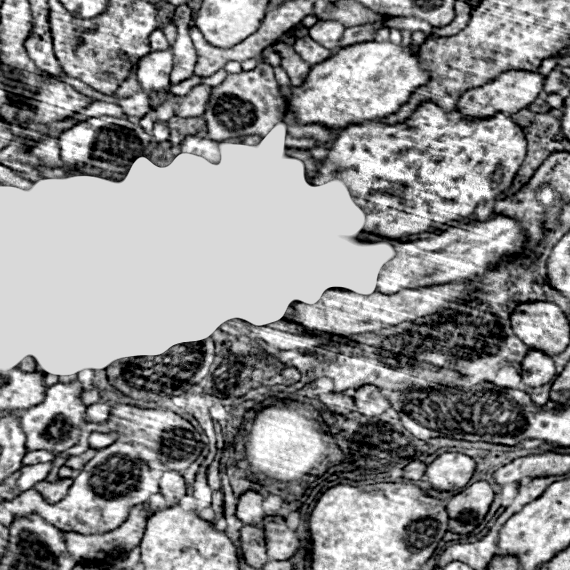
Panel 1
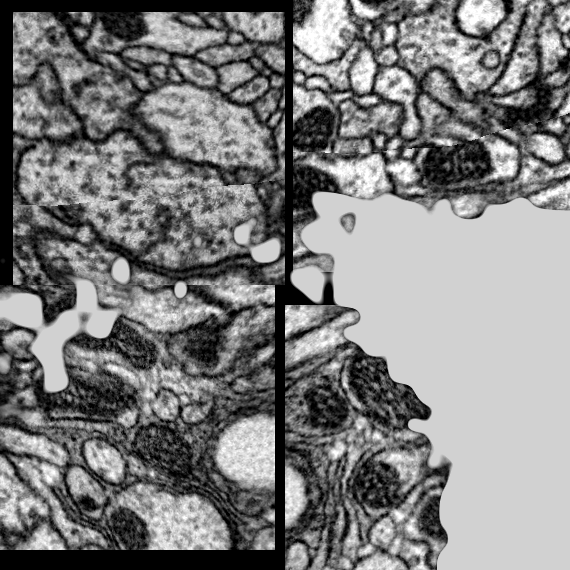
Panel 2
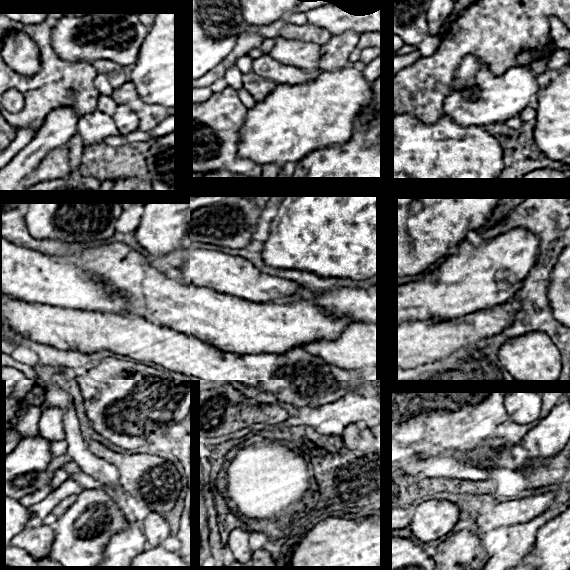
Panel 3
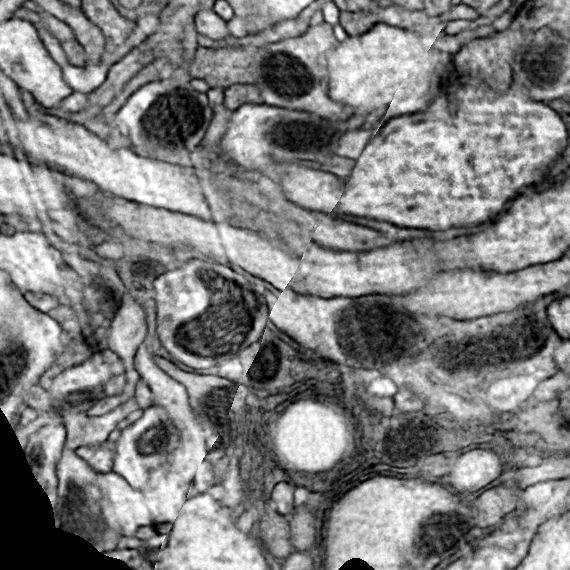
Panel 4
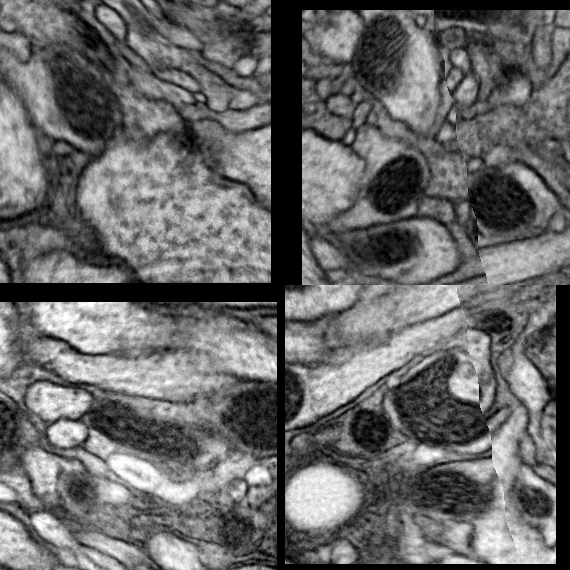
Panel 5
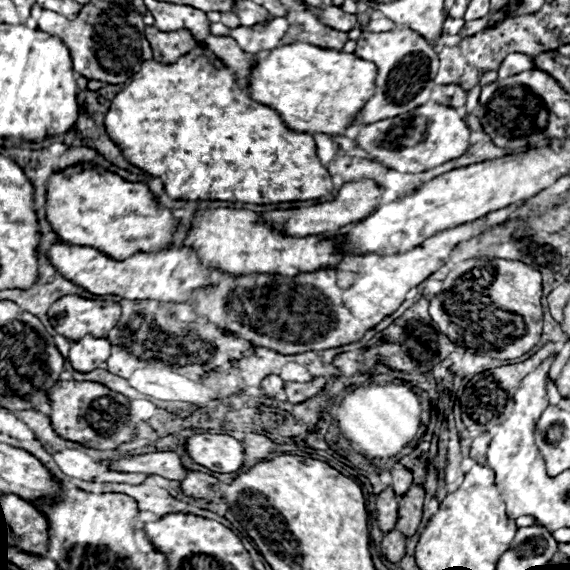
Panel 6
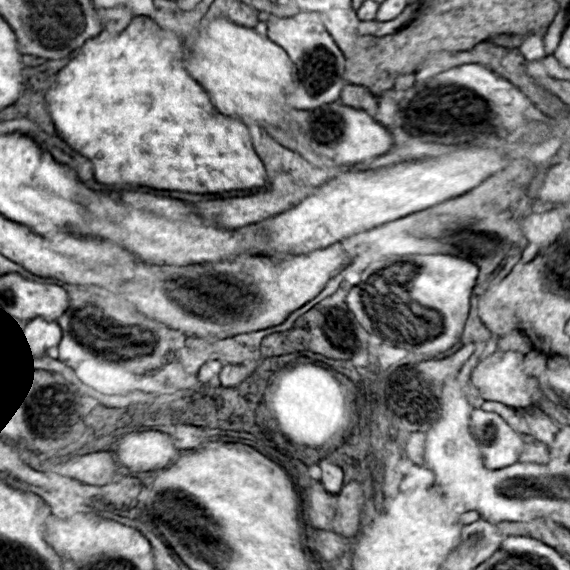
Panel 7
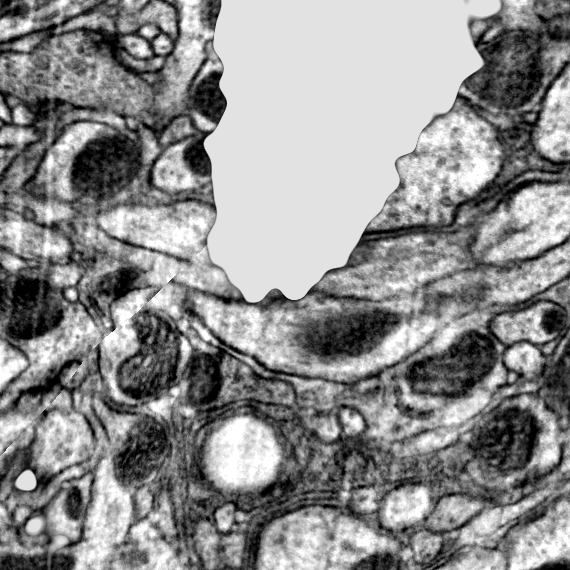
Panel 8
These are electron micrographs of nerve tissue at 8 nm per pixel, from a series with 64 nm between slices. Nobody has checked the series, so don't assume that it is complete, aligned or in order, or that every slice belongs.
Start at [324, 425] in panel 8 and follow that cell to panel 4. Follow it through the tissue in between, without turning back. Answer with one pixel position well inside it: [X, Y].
[384, 405]

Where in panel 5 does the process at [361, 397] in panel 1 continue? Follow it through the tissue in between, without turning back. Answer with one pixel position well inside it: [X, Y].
[238, 490]

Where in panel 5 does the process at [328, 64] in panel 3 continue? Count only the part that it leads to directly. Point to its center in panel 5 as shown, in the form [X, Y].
[220, 93]

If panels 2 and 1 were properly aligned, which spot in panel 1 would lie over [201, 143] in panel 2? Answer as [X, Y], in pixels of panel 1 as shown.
[357, 105]

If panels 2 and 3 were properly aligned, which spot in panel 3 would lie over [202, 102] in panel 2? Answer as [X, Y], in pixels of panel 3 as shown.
[327, 84]

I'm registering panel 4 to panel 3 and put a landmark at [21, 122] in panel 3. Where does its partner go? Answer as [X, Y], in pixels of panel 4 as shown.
[137, 19]

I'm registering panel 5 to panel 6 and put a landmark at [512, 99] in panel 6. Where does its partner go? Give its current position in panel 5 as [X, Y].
[499, 194]

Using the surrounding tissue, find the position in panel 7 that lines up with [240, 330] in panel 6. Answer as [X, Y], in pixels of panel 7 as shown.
[184, 318]

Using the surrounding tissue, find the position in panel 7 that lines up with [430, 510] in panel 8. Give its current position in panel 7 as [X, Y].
[124, 460]

